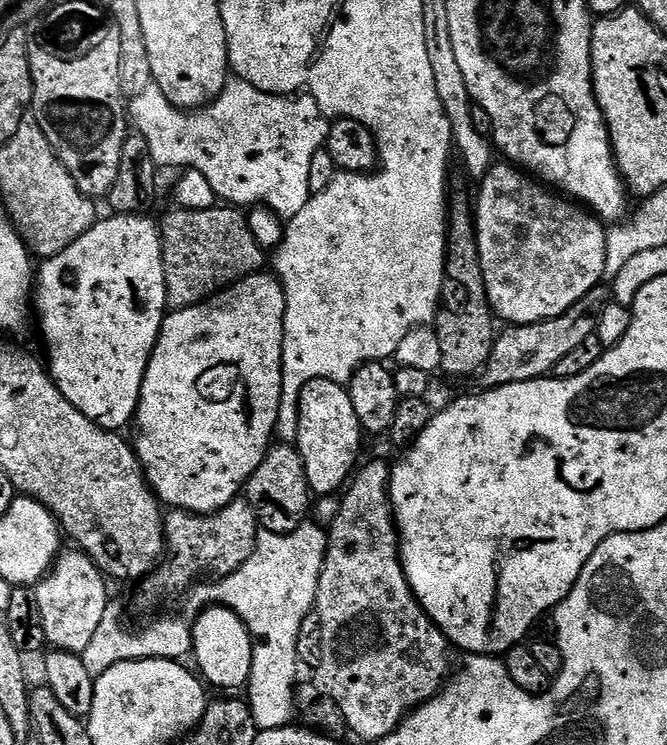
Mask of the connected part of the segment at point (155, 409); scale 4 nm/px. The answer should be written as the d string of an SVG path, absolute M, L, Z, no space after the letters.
M261 270L254 276L248 276L240 280L231 288L225 288L223 292L205 300L202 304L195 304L189 308L177 308L169 311L164 318L164 325L156 339L156 345L152 351L152 357L148 363L148 369L142 382L140 401L136 407L134 417L134 429L136 428L136 440L134 447L136 459L144 468L144 474L148 478L148 484L156 493L161 505L172 510L182 512L195 512L198 516L209 516L212 512L221 512L232 500L237 499L245 491L254 470L262 462L262 458L268 453L273 443L272 431L276 428L276 419L280 416L282 405L282 382L284 381L284 319L286 318L286 298L284 288L275 275Z

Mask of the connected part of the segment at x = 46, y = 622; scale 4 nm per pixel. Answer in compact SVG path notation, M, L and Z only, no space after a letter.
M61 551L56 563L49 568L48 575L35 585L35 590L38 594L38 610L42 614L45 641L52 644L55 651L82 654L86 646L90 646L108 609L109 581L85 552L71 551Z

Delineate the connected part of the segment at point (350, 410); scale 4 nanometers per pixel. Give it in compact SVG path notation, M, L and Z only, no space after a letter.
M311 379L299 392L296 411L298 422L294 442L303 460L309 491L320 498L331 497L345 487L355 471L364 439L348 389L332 379Z

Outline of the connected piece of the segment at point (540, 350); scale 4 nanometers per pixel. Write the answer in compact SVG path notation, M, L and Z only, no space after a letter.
M597 286L588 291L566 314L558 318L550 318L537 324L517 324L509 327L508 332L501 331L497 335L490 358L484 363L478 380L484 383L485 389L501 388L514 382L538 380L555 373L558 362L562 362L565 354L571 354L586 338L596 334L596 327L602 318L602 310L610 302L609 289Z

